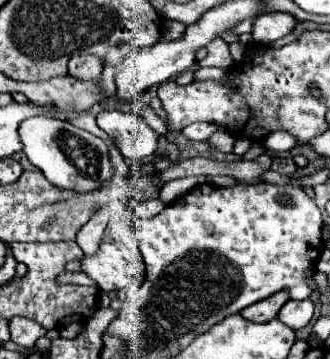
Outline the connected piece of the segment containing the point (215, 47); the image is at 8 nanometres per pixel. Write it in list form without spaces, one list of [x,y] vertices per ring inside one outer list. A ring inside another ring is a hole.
[[[220,37],[211,41],[207,46],[207,56],[196,61],[200,67],[218,67],[230,71],[236,67],[236,61],[232,59],[229,45]]]

